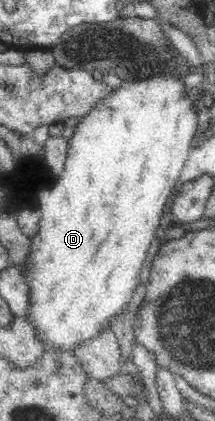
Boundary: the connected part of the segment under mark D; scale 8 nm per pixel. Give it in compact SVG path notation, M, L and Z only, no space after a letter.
M170 72L136 81L122 80L112 96L80 118L68 141L62 174L53 187L38 194L42 215L25 263L30 305L24 316L33 323L43 345L72 352L86 339L100 335L114 317L127 309L140 285L144 259L155 239L162 211L188 160L197 123L186 84L178 74Z

